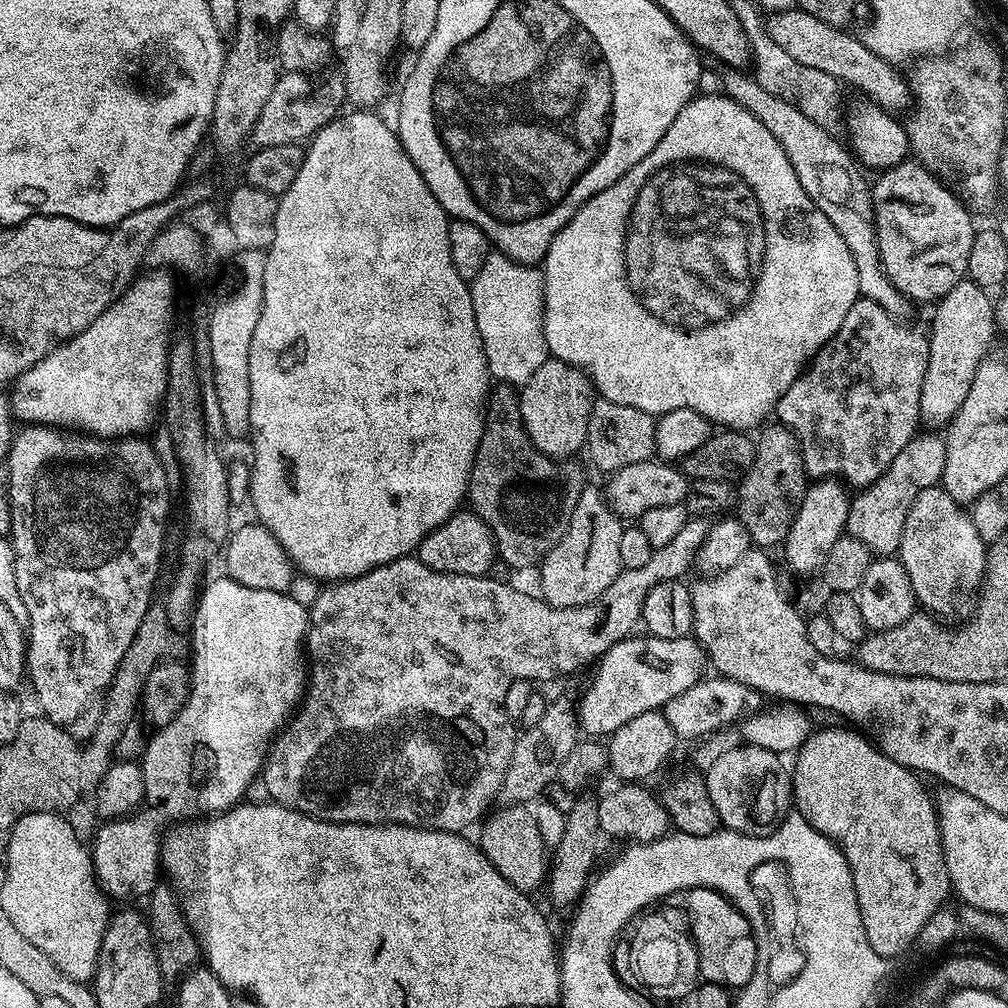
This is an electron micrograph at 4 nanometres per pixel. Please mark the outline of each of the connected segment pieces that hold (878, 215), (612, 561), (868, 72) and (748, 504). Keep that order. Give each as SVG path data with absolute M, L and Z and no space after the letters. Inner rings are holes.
M915 159L904 160L898 166L881 171L879 176L880 181L872 184L872 209L882 266L892 285L909 301L939 302L968 275L970 246L974 246L978 231L977 225L972 225L973 213L944 180L925 169Z
M585 486L578 498L578 506L574 506L574 514L566 526L566 534L562 534L560 541L544 555L538 565L540 571L538 592L544 601L556 608L577 608L598 598L598 594L602 594L602 590L606 590L606 586L610 586L610 582L614 582L614 578L618 578L622 571L618 558L618 538L622 538L624 527L621 517L608 507L605 493L601 489L599 492L592 486Z
M795 6L771 13L767 17L766 27L770 38L782 46L790 58L802 62L802 66L814 66L814 70L830 74L841 85L850 84L858 88L868 95L865 97L871 103L880 108L897 110L903 103L907 103L908 88L905 79L900 78L901 73L896 73L889 61L868 50L859 35L852 33L851 36L848 30L836 28L830 22L822 22L822 18L814 18L814 14L806 14Z
M768 422L759 432L760 437L757 435L754 440L754 462L738 484L734 516L746 526L753 545L772 550L775 544L776 547L783 545L784 539L790 534L790 526L802 506L802 498L806 498L810 477L804 469L798 438L786 425Z

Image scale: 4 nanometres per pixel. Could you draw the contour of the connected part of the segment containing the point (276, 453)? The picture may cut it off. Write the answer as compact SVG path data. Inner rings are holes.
M348 110L337 115L316 135L312 136L304 153L304 161L297 177L286 191L278 196L276 206L276 221L274 222L274 238L266 250L266 274L264 275L264 301L262 314L258 318L258 326L254 326L254 338L250 341L250 441L252 440L252 481L248 484L248 492L252 495L252 508L256 511L255 519L264 525L282 546L282 550L291 558L293 565L300 568L308 576L313 576L320 582L335 582L349 580L351 576L361 576L383 564L394 562L403 556L411 556L419 549L420 544L434 529L445 524L450 517L456 515L458 509L465 503L468 490L468 476L472 472L472 463L482 438L484 429L484 410L490 391L490 375L487 368L486 354L483 350L483 340L479 336L478 322L475 321L474 303L471 302L469 281L463 280L454 270L454 258L450 258L450 238L448 237L449 215L430 194L430 186L418 174L418 166L410 162L406 150L402 146L399 135L393 125L379 120L372 110Z

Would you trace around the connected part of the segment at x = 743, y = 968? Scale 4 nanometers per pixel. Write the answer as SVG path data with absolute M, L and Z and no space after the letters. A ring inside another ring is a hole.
M712 888L687 889L684 894L690 909L690 931L698 954L699 977L703 981L738 990L753 977L757 962L756 940L748 919L736 909L728 897Z

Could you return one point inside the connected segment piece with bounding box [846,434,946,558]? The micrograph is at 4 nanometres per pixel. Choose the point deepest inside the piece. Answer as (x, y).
(877, 515)

